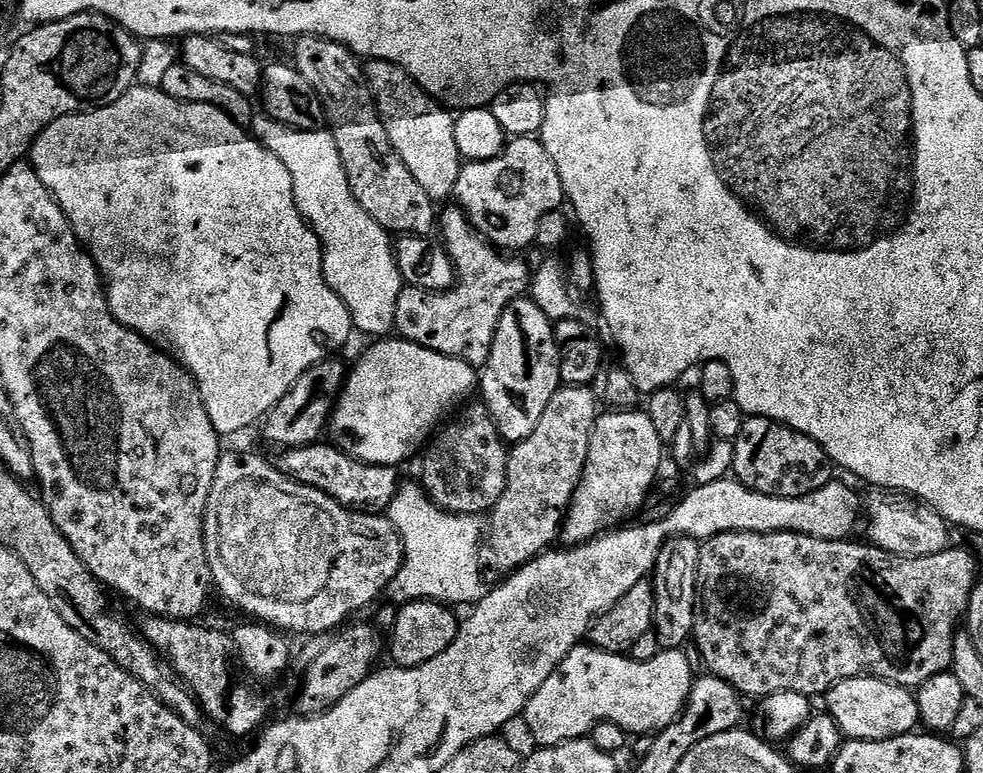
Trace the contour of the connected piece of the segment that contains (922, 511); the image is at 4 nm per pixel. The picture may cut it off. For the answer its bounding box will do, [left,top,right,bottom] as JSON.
[866,490,950,558]

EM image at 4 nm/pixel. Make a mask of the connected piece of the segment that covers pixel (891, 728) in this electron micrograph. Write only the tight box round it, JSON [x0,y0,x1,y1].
[826,676,920,741]

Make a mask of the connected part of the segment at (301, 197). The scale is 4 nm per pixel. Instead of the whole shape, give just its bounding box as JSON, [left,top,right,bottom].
[250,114,402,338]

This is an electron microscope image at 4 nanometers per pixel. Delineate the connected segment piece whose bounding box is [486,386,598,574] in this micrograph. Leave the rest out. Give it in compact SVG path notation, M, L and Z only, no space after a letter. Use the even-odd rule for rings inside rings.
M561 386L554 398L550 398L550 406L546 406L538 426L534 426L534 434L530 434L530 438L515 445L508 453L508 481L505 484L505 492L490 511L488 524L486 520L486 548L487 551L488 548L492 551L493 562L504 574L528 564L540 553L549 551L555 545L552 543L561 535L565 515L572 505L580 479L584 477L586 454L590 450L592 431L596 428L598 396L592 391L591 387Z

